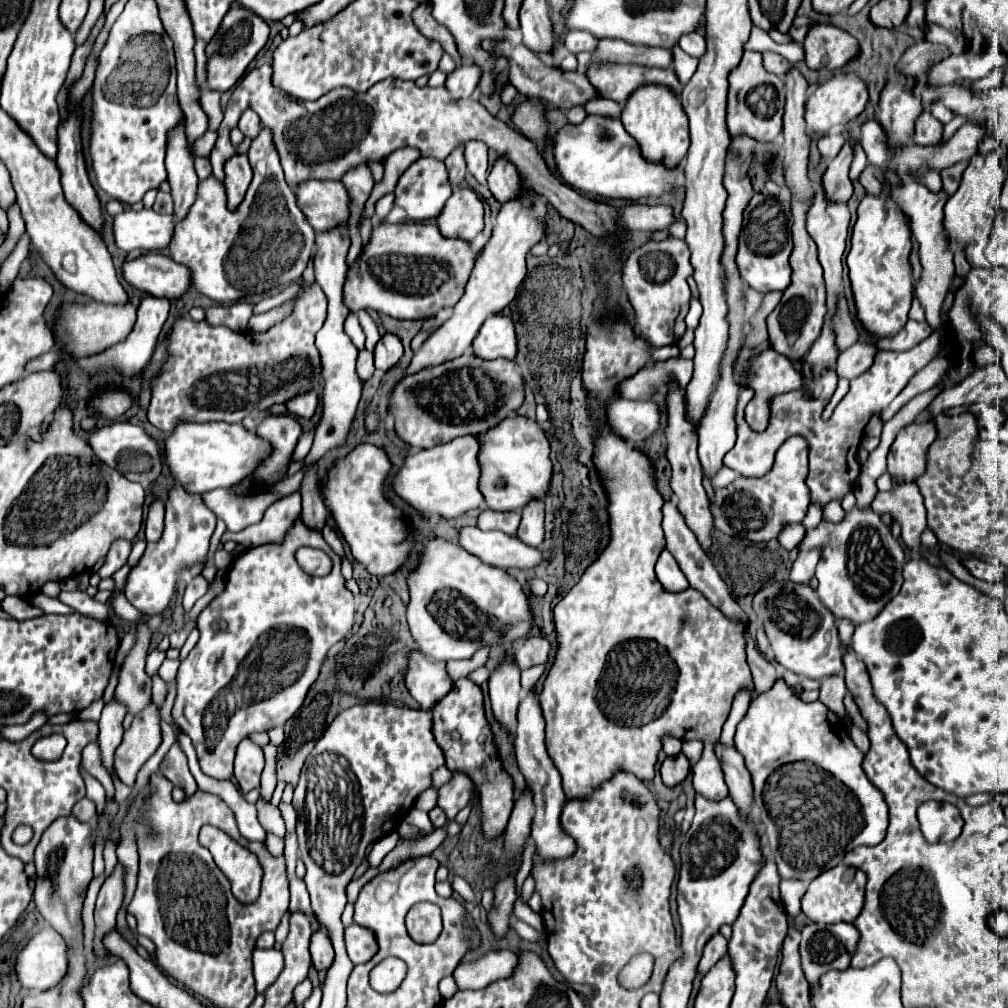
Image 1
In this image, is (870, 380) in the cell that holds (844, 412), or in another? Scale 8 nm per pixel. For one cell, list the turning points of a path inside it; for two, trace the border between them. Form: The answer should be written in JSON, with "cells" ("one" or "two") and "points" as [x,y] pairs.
{"cells":"one","points":[[870,394]]}

